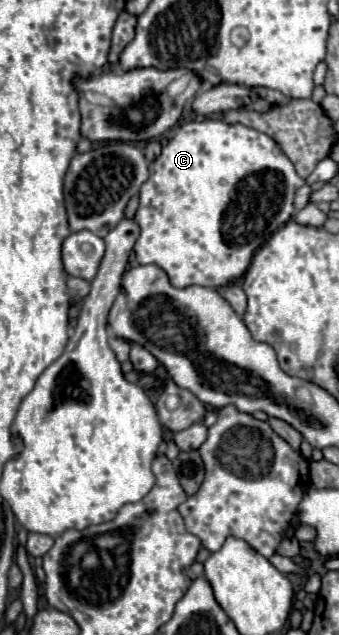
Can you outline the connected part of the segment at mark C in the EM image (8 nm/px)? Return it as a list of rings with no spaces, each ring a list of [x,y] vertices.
[[[202,120],[202,122],[186,122],[178,128],[178,132],[172,136],[172,140],[162,148],[160,156],[150,162],[150,178],[140,186],[140,206],[136,210],[136,224],[140,226],[140,236],[136,240],[134,246],[134,254],[138,264],[156,264],[160,266],[172,286],[176,288],[184,288],[184,286],[208,286],[208,288],[220,288],[220,286],[228,286],[228,282],[236,282],[246,268],[250,266],[250,260],[254,256],[254,252],[280,228],[284,226],[292,216],[294,216],[294,194],[296,190],[304,186],[304,180],[296,174],[294,164],[290,162],[290,158],[280,150],[280,146],[266,134],[242,126],[242,124],[226,124],[222,120]]]

